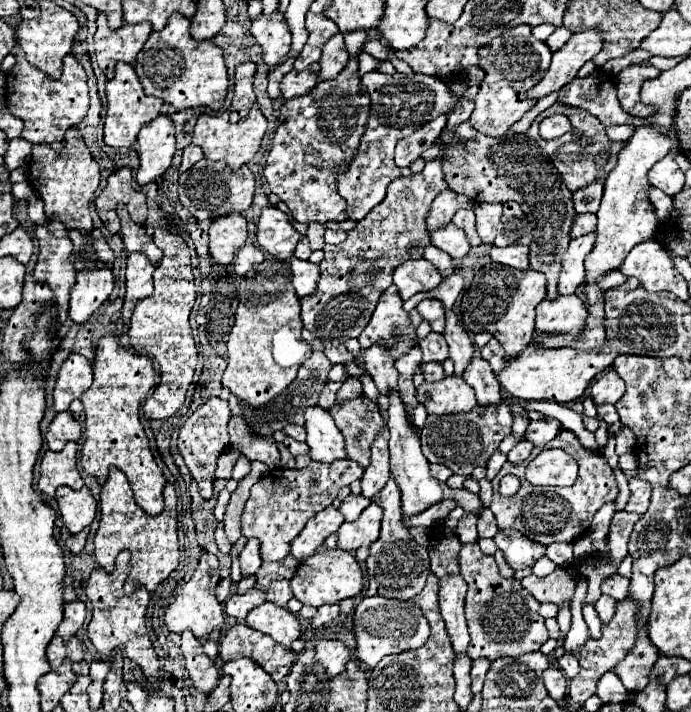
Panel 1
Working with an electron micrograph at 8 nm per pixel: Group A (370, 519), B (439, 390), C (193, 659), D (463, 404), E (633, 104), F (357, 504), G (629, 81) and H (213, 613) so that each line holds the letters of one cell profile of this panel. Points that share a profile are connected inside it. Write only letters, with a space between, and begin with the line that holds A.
A
B D
C
E G
F
H

